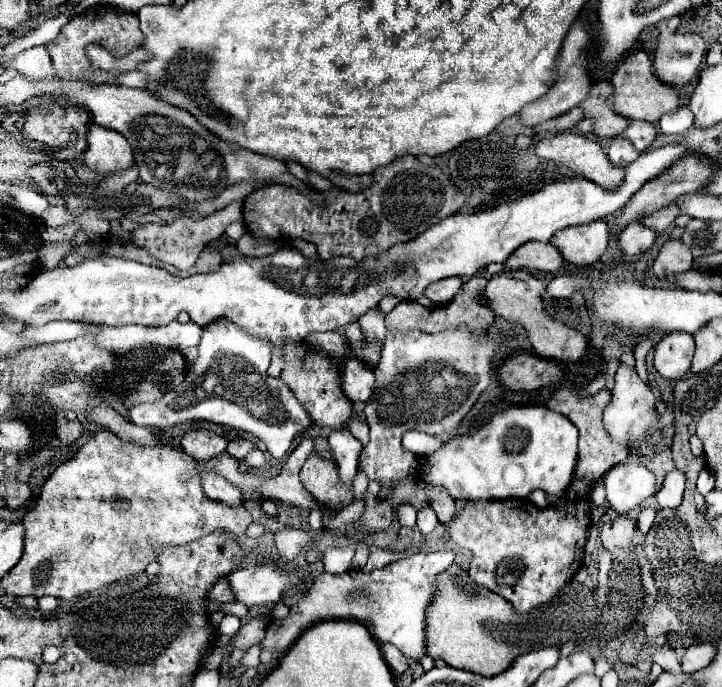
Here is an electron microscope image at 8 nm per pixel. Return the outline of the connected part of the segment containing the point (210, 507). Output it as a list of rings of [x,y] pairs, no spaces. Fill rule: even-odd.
[[[99,430],[83,444],[75,458],[59,466],[47,478],[39,500],[23,516],[23,526],[27,530],[25,552],[17,562],[17,568],[3,578],[3,588],[9,596],[55,596],[73,600],[75,596],[111,582],[141,574],[145,566],[155,560],[151,548],[153,542],[181,546],[215,530],[223,530],[239,538],[251,522],[253,520],[243,506],[231,508],[203,494],[196,461],[182,448],[139,446],[121,442],[109,430]]]

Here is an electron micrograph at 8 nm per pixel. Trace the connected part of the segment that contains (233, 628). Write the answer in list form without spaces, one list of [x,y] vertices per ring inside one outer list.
[[[226,614],[225,618],[221,620],[221,624],[219,624],[219,632],[227,634],[227,636],[233,636],[233,634],[239,631],[241,625],[239,618],[231,614]]]

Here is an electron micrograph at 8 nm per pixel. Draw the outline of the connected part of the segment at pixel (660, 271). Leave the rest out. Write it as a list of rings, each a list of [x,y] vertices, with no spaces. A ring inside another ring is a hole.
[[[669,238],[663,248],[659,250],[659,256],[653,264],[653,272],[663,278],[671,272],[683,272],[683,270],[689,270],[693,264],[693,256],[691,256],[691,250],[681,242],[681,240],[673,240]]]

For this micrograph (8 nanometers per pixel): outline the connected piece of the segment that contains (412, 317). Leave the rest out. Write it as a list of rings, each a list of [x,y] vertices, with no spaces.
[[[473,276],[471,280],[467,280],[461,288],[461,292],[443,308],[425,308],[417,302],[401,302],[397,304],[387,316],[385,316],[385,324],[389,330],[399,330],[399,332],[405,332],[405,330],[421,330],[421,332],[429,332],[429,334],[437,334],[437,332],[443,332],[451,326],[457,326],[457,324],[469,324],[473,328],[489,328],[491,322],[495,320],[495,314],[489,310],[489,306],[485,304],[483,300],[483,290],[485,290],[485,284],[487,280],[483,276]]]

